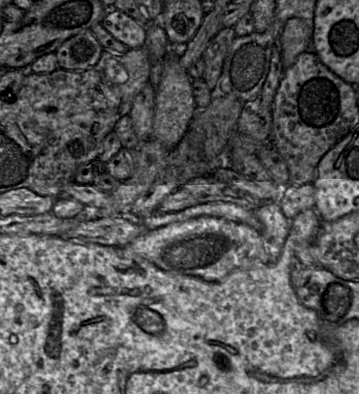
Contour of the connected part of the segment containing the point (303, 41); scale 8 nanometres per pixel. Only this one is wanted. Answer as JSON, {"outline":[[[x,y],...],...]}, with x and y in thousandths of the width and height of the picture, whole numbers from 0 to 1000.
{"outline":[[[808,46],[783,84],[786,168],[811,170],[827,145],[855,129],[869,129],[866,76],[836,46]]]}

